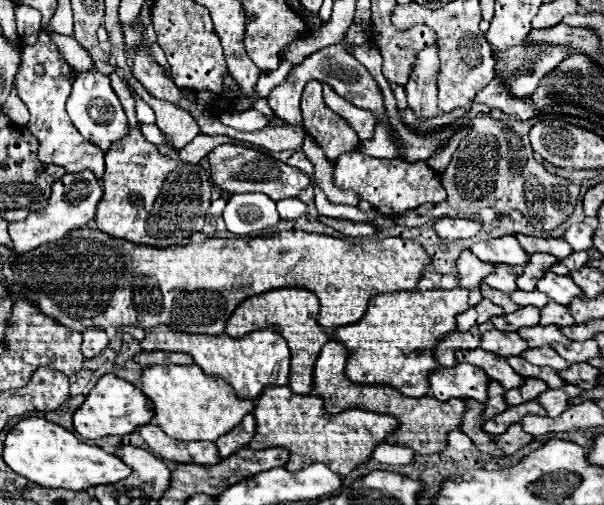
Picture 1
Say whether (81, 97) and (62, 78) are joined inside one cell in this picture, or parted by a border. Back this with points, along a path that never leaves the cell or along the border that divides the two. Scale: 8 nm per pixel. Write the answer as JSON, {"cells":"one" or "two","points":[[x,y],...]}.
{"cells":"two","points":[[75,73],[71,94],[67,99],[65,107],[71,116],[72,122],[84,137]]}

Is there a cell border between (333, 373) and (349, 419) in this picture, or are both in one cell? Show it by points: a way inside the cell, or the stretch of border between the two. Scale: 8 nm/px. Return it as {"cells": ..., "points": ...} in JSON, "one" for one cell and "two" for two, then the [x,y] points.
{"cells":"two","points":[[312,392],[322,398],[325,411],[328,414],[339,414],[344,412],[344,410],[360,409],[389,415]]}

